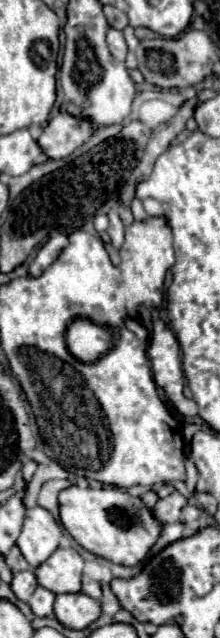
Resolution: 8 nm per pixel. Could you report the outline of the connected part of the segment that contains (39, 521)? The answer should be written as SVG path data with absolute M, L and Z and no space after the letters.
M42 506L28 508L22 534L18 536L18 548L28 560L30 568L40 566L58 548L62 530L56 518Z

